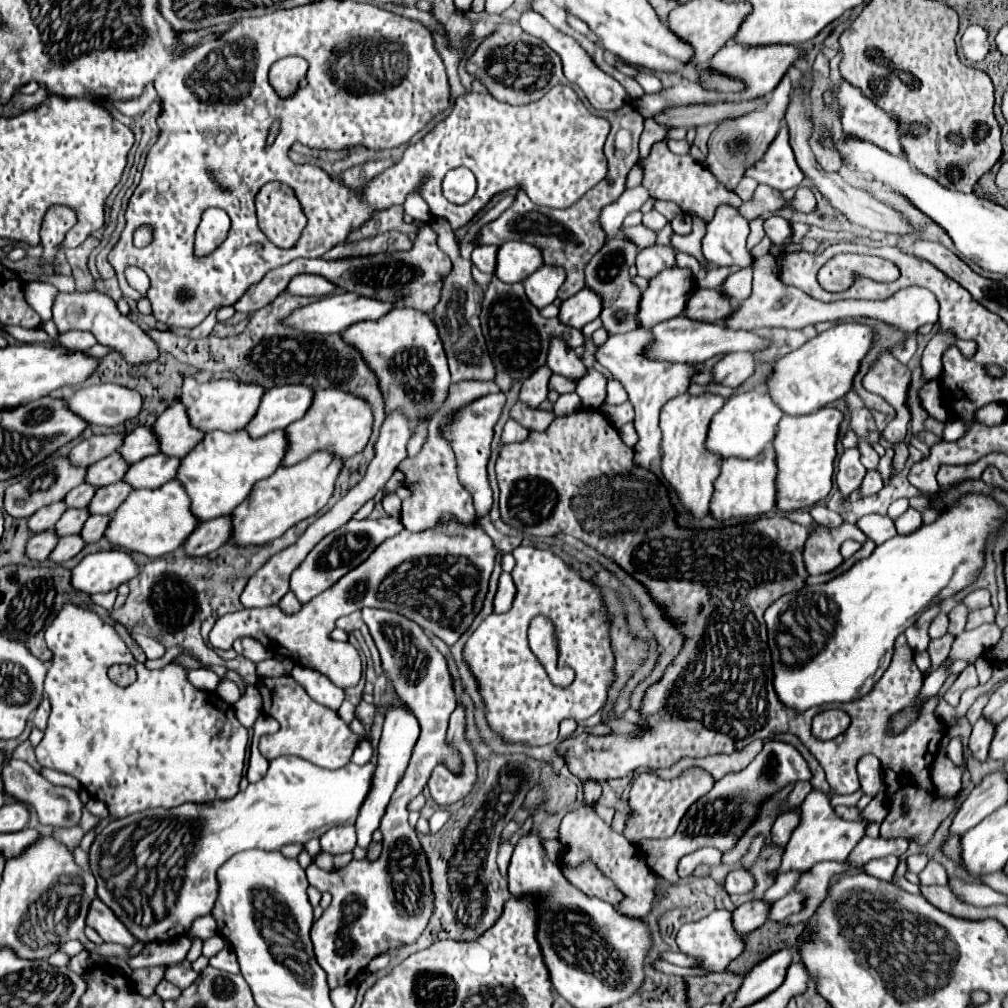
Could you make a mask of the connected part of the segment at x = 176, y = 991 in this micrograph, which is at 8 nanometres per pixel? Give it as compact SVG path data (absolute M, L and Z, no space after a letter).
M162 980L158 986L156 986L156 994L162 998L162 1000L176 1000L180 996L180 988L176 988L174 984Z

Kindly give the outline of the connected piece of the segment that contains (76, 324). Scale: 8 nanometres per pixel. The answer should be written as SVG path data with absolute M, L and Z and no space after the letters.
M74 292L74 294L58 294L52 306L52 318L54 324L58 328L58 332L68 332L68 330L88 330L96 336L96 340L104 346L114 348L116 352L120 352L128 364L136 366L140 362L150 362L158 358L158 346L156 342L142 332L142 328L138 324L134 324L130 318L122 316L116 308L116 302L102 294L102 292Z

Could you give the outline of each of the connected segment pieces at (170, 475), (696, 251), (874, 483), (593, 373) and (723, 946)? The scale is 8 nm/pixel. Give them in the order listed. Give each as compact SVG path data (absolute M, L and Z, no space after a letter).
M154 454L132 464L124 480L130 482L132 488L158 488L176 478L180 462L180 458Z
M696 217L696 222L693 224L691 233L688 235L672 234L670 244L672 244L674 248L682 250L682 252L688 252L688 254L696 256L696 258L698 258L698 262L700 262L702 266L708 266L708 264L706 264L706 260L704 260L704 256L702 256L701 250L701 240L705 233L706 223Z
M870 470L870 472L864 476L864 482L862 482L860 490L862 490L862 494L872 496L872 494L880 492L882 486L884 486L884 480L882 480L880 472L878 472L878 470Z
M586 368L586 374L580 378L576 394L582 398L584 406L600 408L606 398L606 376L596 368Z
M714 910L712 914L708 914L706 918L692 922L692 924L684 924L676 936L676 944L678 948L694 958L702 958L704 960L704 968L710 968L714 972L722 972L726 970L726 966L738 958L744 950L744 936L736 934L734 926L732 926L732 912L728 910Z

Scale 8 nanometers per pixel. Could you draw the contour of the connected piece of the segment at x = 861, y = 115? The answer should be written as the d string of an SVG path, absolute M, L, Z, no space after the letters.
M848 82L840 86L840 92L828 92L826 102L838 102L842 110L842 124L846 134L870 140L890 154L904 156L902 146L898 142L898 124L886 112L878 110L878 106L862 96L862 92Z

